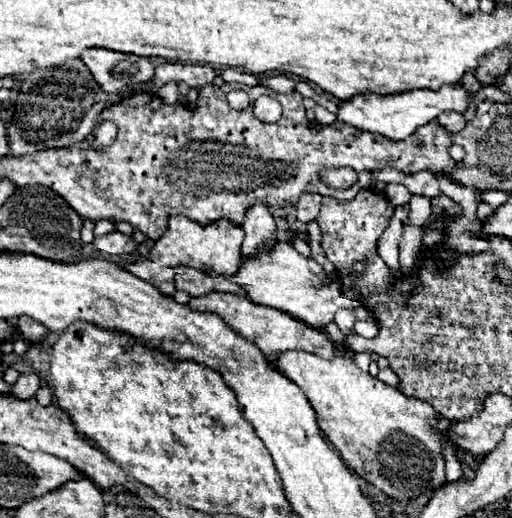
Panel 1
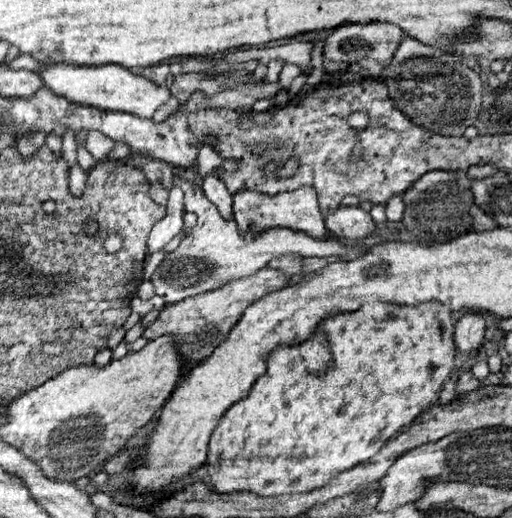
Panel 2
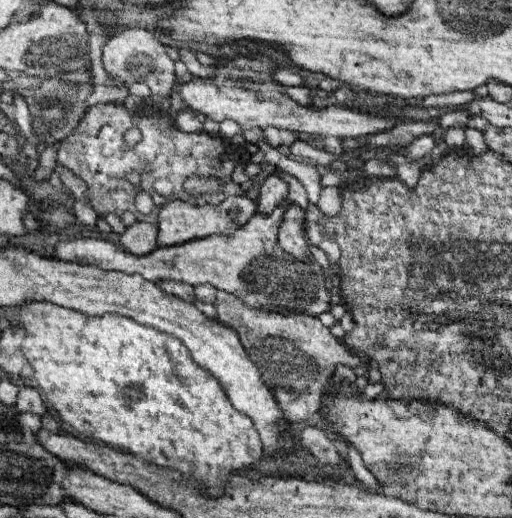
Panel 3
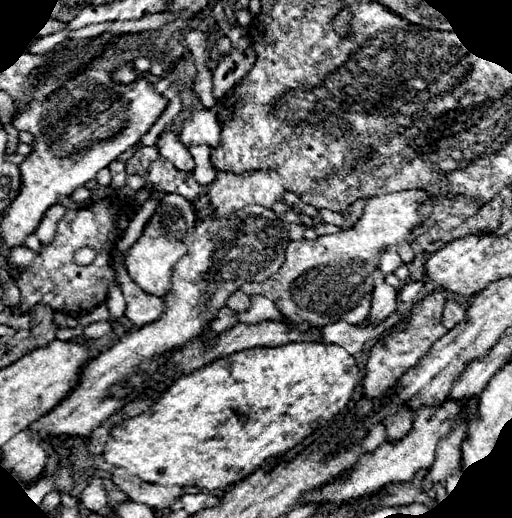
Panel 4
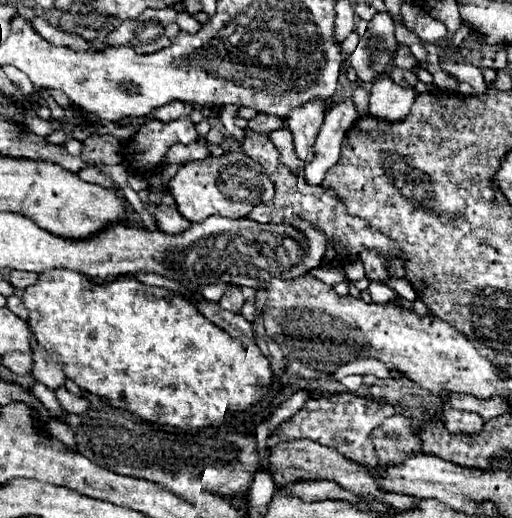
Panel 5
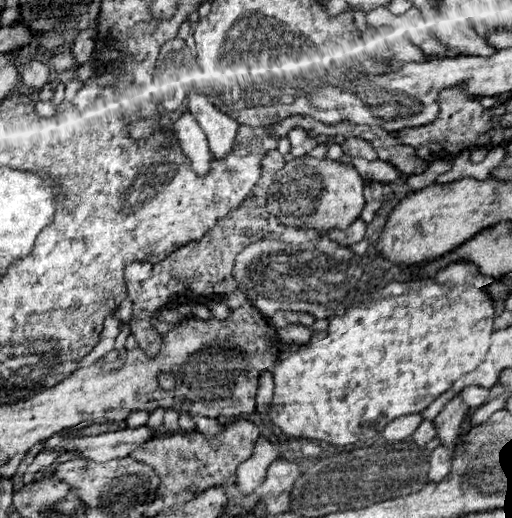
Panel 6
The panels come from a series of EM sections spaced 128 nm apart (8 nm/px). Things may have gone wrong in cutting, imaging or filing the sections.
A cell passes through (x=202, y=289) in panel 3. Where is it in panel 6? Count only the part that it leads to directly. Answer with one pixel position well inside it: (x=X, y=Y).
(x=293, y=334)

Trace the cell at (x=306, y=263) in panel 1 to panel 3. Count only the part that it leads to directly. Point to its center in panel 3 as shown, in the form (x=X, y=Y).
(x=250, y=265)

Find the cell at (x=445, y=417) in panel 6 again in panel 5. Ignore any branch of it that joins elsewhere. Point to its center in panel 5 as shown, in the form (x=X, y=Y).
(x=46, y=370)

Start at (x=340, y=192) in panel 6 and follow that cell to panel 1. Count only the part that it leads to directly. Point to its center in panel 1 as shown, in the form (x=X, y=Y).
(x=217, y=246)

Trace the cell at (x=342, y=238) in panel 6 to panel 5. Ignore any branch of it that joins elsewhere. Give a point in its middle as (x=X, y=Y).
(x=168, y=216)

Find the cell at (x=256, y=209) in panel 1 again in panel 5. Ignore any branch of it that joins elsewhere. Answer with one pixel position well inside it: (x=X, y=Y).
(x=305, y=122)

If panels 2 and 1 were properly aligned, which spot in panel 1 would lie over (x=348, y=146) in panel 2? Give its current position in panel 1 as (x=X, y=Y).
(x=127, y=165)

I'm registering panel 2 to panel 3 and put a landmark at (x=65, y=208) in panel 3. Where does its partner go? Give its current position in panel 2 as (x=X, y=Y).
(x=422, y=193)

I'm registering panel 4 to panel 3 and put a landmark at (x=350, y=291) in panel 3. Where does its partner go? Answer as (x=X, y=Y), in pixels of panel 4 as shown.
(x=305, y=192)

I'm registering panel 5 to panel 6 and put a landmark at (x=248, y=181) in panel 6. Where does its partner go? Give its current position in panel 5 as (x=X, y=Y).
(x=283, y=167)

